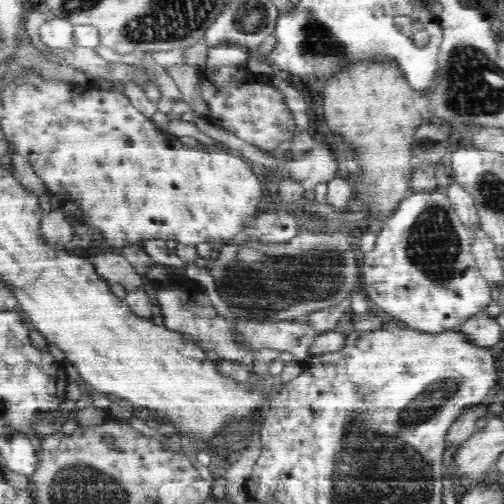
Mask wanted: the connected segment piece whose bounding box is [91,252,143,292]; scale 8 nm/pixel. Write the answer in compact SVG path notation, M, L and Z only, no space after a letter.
M112 252L99 253L93 255L91 261L98 275L110 284L124 285L126 292L142 288L142 275L137 274L122 255Z

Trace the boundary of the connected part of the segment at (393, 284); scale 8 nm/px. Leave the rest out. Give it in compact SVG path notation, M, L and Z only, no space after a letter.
M440 190L434 191L417 191L411 192L397 204L394 212L384 220L381 227L378 230L378 240L376 240L374 248L365 254L364 264L361 266L361 278L362 285L361 291L369 297L372 304L377 304L378 307L382 308L384 312L392 314L394 318L402 320L405 327L410 329L418 329L420 331L437 334L440 332L452 331L458 329L461 324L464 324L470 316L478 314L478 312L485 312L488 304L492 302L492 296L490 295L490 284L480 274L476 259L471 252L472 236L470 231L460 222L456 211L450 204L450 199L447 194Z

